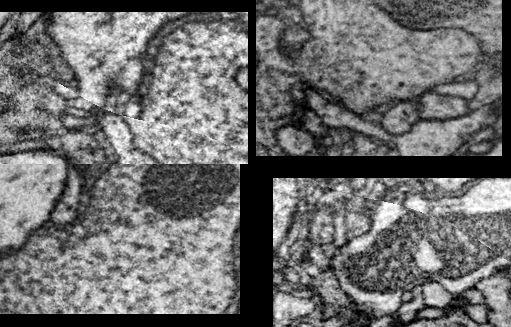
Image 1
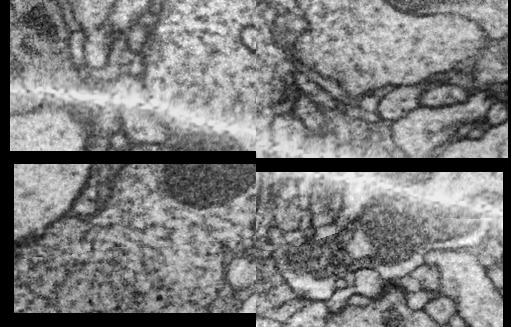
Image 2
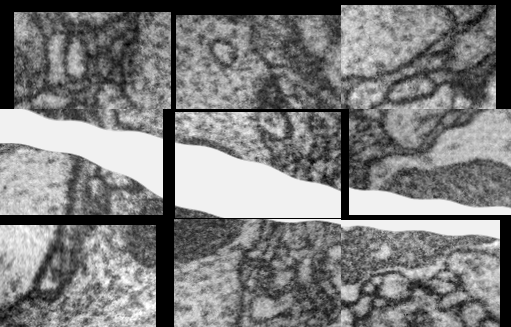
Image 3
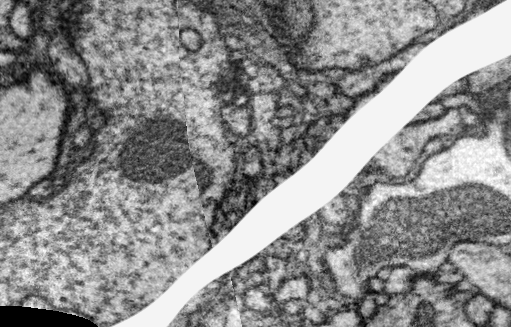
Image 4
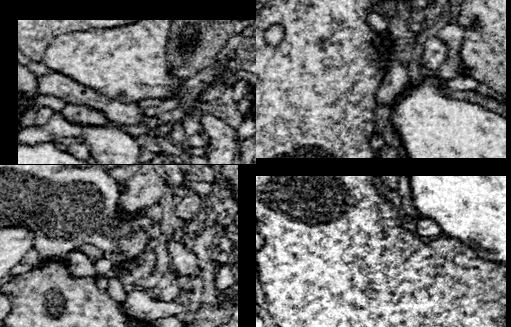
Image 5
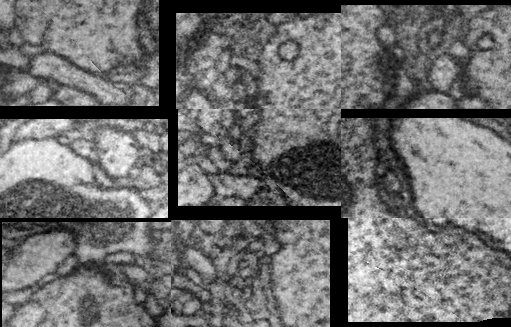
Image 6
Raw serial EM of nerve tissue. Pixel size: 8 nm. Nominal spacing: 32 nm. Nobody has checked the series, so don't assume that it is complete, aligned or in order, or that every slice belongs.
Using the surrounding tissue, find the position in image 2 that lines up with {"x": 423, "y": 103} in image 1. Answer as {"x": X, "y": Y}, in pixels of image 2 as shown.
{"x": 417, "y": 90}

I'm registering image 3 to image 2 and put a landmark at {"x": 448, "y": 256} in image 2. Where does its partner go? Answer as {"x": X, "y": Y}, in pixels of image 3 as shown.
{"x": 474, "y": 258}

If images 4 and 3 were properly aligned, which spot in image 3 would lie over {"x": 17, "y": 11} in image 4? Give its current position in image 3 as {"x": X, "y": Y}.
{"x": 73, "y": 50}

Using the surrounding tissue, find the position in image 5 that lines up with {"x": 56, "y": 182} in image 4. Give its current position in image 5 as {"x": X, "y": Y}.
{"x": 413, "y": 219}

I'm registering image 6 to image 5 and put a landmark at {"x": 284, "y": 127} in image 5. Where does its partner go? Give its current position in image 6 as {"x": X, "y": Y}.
{"x": 296, "y": 120}

